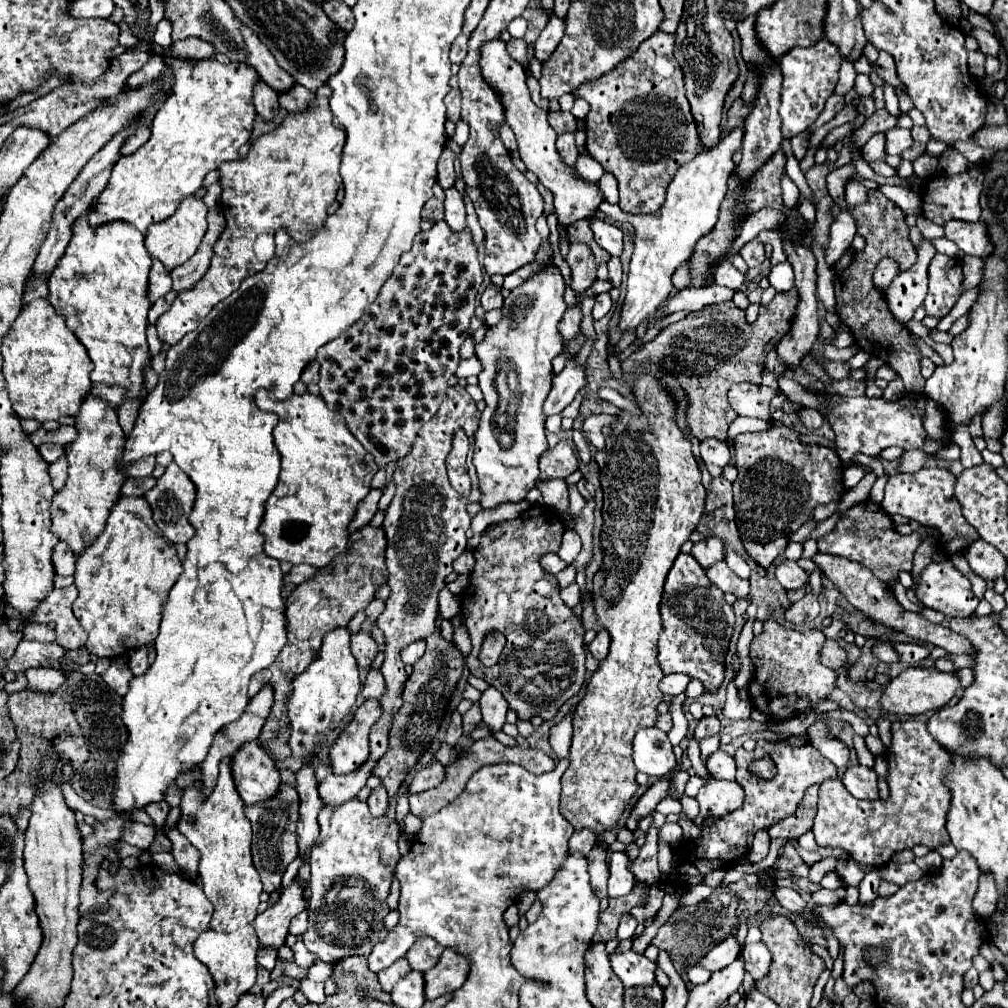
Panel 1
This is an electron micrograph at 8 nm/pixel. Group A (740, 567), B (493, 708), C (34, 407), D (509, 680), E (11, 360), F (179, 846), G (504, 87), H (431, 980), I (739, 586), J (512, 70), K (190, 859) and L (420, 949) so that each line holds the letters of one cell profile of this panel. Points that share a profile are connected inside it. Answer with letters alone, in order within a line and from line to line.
A
B
C E
D
F K
G J
H
I
L

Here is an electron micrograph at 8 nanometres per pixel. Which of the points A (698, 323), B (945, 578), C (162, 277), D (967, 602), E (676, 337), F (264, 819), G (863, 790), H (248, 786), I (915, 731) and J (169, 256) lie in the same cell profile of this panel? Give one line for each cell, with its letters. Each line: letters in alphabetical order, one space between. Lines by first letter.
A E
B D
C
F
G
H
I
J

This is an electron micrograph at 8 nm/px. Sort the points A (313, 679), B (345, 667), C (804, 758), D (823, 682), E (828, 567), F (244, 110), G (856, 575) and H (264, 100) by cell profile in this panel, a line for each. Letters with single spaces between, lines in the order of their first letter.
A B
C
D
E G
F
H

